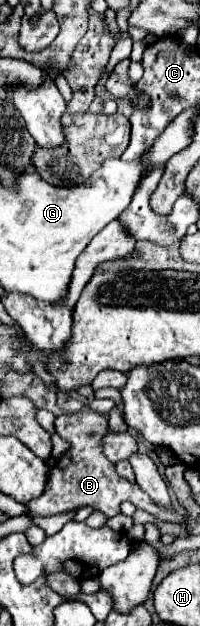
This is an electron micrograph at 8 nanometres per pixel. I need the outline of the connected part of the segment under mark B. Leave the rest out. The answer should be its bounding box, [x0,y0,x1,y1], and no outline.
[27,410,179,522]

